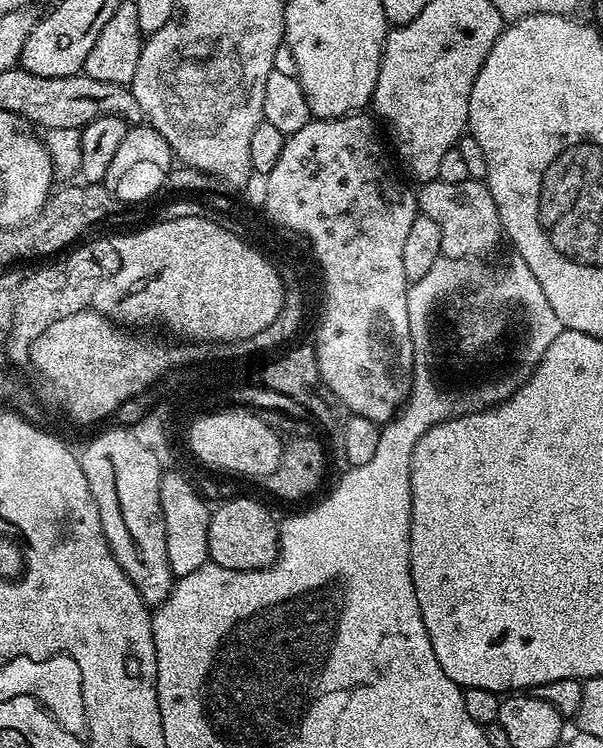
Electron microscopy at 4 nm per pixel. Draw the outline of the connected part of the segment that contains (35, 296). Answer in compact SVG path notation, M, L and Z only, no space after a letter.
M71 252L67 253L69 254L67 262L59 268L40 268L27 278L23 286L20 286L27 307L23 321L16 330L15 343L24 341L28 344L32 336L37 336L38 332L46 330L46 326L52 325L54 321L88 310L86 302L90 301L92 292L104 284L104 270L90 270L85 252L78 252L78 254Z

